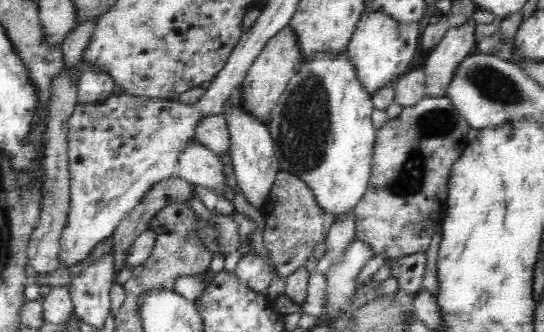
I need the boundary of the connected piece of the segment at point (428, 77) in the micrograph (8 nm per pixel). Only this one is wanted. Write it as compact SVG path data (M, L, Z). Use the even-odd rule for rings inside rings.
M470 17L448 28L444 36L429 51L424 62L426 92L442 97L445 84L451 79L453 68L471 54L476 46L477 19Z

